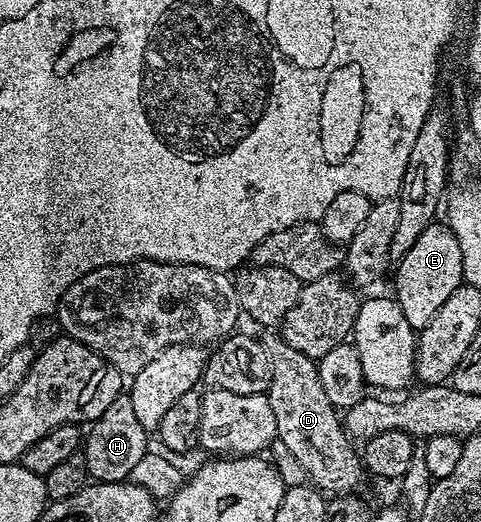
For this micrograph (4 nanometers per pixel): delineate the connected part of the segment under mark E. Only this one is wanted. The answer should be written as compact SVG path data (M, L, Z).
M435 221L416 237L416 245L404 253L402 259L397 260L398 272L394 275L393 298L400 305L408 325L421 329L429 325L432 317L452 297L452 293L462 283L462 258L460 245L454 236L454 231L442 221Z

